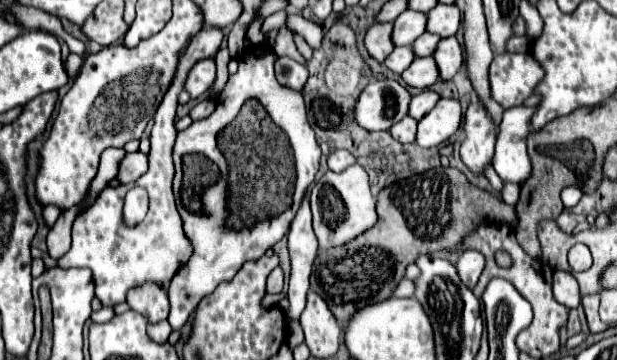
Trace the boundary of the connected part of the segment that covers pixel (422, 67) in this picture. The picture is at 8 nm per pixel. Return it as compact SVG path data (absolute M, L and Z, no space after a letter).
M422 57L410 63L410 67L402 73L402 79L408 87L428 89L438 79L438 69L434 57Z

